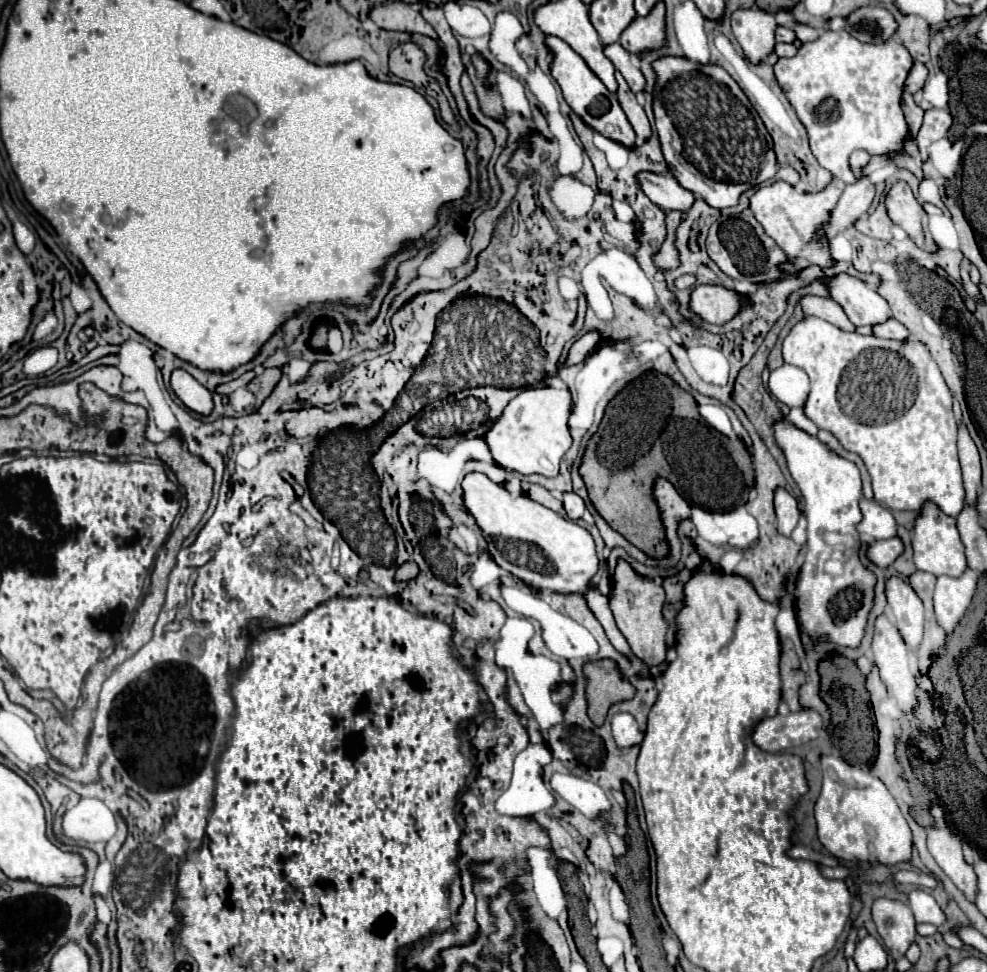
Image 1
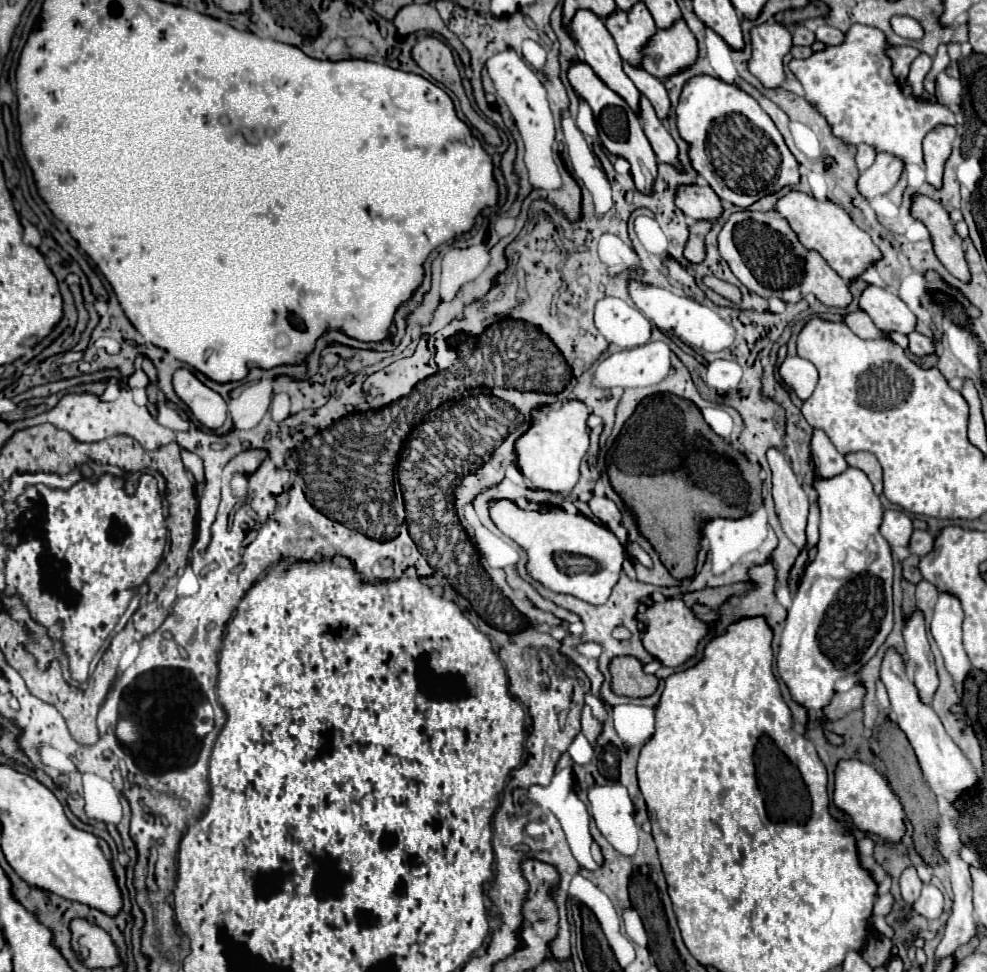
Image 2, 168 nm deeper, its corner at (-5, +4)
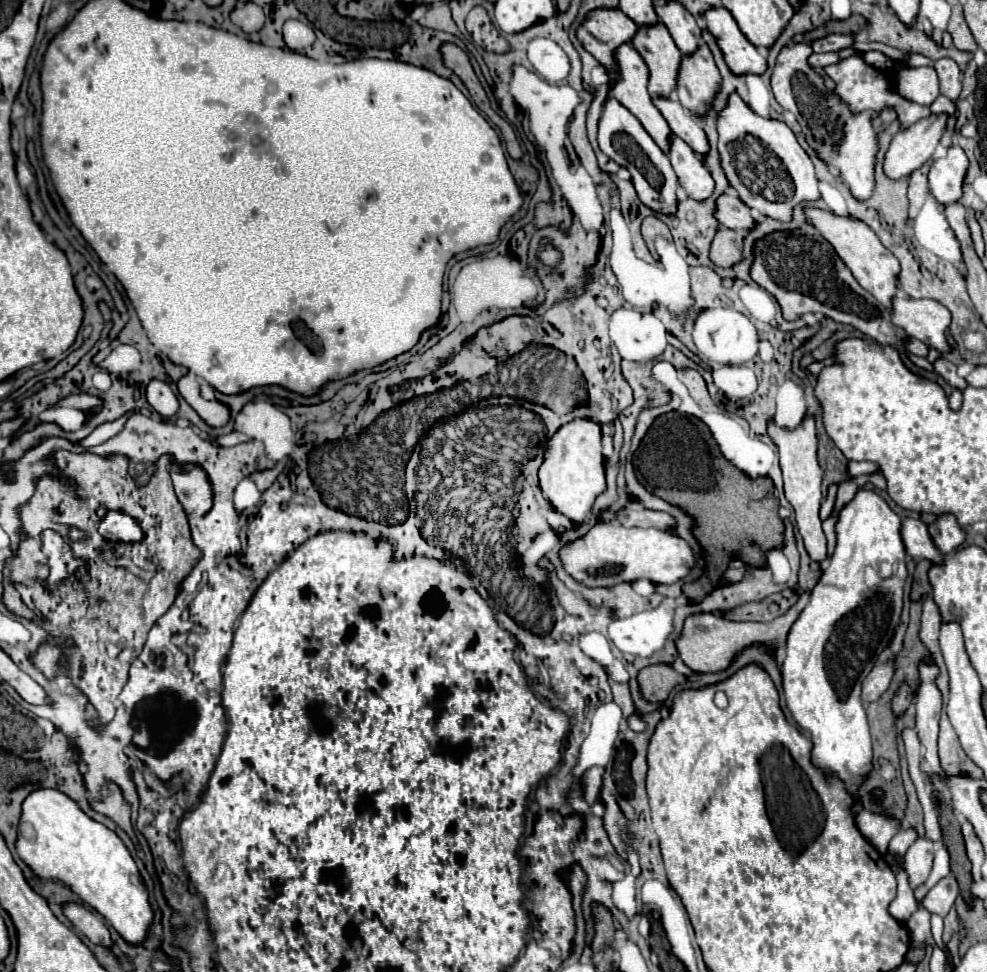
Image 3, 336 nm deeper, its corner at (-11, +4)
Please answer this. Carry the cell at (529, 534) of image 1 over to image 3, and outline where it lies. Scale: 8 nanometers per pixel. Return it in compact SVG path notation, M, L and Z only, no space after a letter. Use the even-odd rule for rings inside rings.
M597 522L585 536L563 544L559 558L565 572L587 588L611 588L637 578L647 578L655 584L673 584L681 580L695 562L689 544L669 530L625 528L619 522Z

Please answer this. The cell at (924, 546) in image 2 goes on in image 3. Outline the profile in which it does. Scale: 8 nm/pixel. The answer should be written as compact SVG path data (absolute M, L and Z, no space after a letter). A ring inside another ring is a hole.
M943 514L929 526L931 540L935 542L937 550L943 554L949 554L959 548L959 544L965 540L965 532L957 524L957 520L951 514Z

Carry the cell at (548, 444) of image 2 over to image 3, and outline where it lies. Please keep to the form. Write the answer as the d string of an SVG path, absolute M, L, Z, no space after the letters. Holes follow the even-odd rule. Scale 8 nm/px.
M575 418L563 424L545 444L543 464L539 468L539 482L545 498L555 510L565 514L571 522L585 522L597 494L605 490L605 470L601 452L601 428L595 420Z

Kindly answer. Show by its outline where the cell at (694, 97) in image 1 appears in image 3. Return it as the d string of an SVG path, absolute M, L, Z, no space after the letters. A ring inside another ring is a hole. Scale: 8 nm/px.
M731 94L727 106L717 112L717 132L721 168L729 186L739 194L745 206L755 210L755 214L787 222L791 220L793 206L819 198L813 162L785 122L759 116L739 94Z

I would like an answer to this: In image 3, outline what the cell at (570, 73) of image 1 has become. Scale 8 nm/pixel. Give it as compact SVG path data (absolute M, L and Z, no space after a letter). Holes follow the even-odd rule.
M607 98L603 106L603 114L599 118L599 148L615 160L619 166L625 166L631 172L633 186L637 190L639 200L655 212L673 214L677 206L677 178L667 162L667 154L653 142L653 138L643 130L643 124L615 98Z

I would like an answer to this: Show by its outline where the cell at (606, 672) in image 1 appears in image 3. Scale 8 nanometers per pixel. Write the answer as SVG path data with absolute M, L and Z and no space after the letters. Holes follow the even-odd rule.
M651 664L643 670L639 670L637 682L639 682L641 696L645 700L663 702L669 696L673 686L685 682L685 676L673 672L673 668L667 664Z

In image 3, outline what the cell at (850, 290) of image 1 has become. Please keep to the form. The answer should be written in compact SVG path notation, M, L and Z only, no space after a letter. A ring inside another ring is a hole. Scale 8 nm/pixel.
M903 296L891 298L893 324L903 328L909 336L925 342L927 346L945 352L949 344L945 340L945 330L951 322L949 310L935 300L913 300Z

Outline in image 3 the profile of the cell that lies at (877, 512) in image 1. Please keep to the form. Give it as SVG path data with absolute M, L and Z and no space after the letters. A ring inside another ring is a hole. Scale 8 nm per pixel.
M905 518L901 524L901 538L903 538L907 554L913 560L927 558L931 562L941 562L941 552L935 548L933 540L929 538L927 526L921 520Z

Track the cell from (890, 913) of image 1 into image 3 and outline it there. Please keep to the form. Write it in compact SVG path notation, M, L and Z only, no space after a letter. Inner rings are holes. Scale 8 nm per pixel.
M917 838L911 848L905 854L905 872L909 876L909 886L915 890L917 886L921 886L929 872L931 872L931 864L933 864L933 842L925 840L925 838Z

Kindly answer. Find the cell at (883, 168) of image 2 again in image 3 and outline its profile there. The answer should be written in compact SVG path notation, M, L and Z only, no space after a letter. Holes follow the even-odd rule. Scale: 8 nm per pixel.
M931 114L929 118L919 120L915 126L897 132L883 160L885 176L891 180L901 180L921 168L935 152L947 128L945 124L947 116Z

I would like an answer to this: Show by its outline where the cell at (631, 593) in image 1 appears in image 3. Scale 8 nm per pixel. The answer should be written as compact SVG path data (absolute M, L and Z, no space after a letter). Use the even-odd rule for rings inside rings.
M801 592L797 604L791 606L787 610L787 614L775 618L769 624L761 624L761 622L733 622L733 620L727 620L727 618L717 616L717 614L693 614L693 616L685 618L683 632L675 640L677 652L679 652L681 660L683 660L683 664L687 664L693 672L717 672L717 670L725 670L729 666L729 662L733 660L733 656L741 648L745 648L745 646L749 646L753 642L763 642L763 644L769 646L769 650L775 650L779 646L779 642L787 636L791 624L799 616L799 612L805 608L807 600L809 600L809 594Z

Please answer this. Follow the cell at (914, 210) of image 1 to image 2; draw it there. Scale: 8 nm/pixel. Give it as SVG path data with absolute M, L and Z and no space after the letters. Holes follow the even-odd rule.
M913 196L913 216L921 220L933 238L935 254L941 264L961 282L971 280L969 266L963 256L963 240L953 228L949 212L935 200L927 196Z

